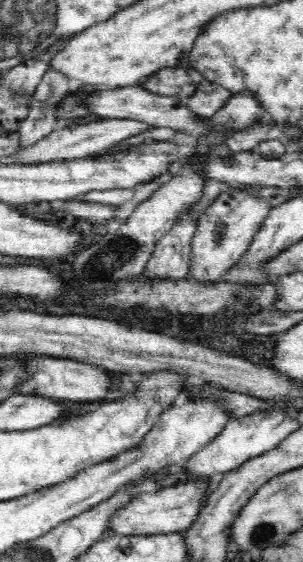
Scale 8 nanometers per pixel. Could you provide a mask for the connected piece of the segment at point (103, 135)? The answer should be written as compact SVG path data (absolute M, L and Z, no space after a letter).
M104 119L103 121L93 122L87 126L76 126L76 128L64 128L55 130L48 138L40 140L36 146L22 150L17 154L16 163L21 164L40 164L40 162L52 162L52 160L74 160L74 158L86 158L86 156L94 157L94 154L100 154L113 145L121 143L122 140L137 136L142 132L148 131L148 124L144 122L134 122L134 120L126 120L120 122L118 119Z

